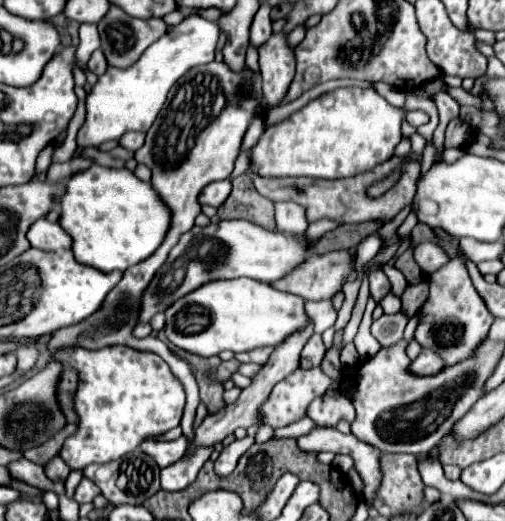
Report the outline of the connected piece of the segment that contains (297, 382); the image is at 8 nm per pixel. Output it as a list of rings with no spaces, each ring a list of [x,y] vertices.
[[[321,368],[295,370],[287,378],[275,384],[269,400],[261,408],[263,424],[281,428],[301,420],[307,414],[307,406],[329,388],[329,378]]]

